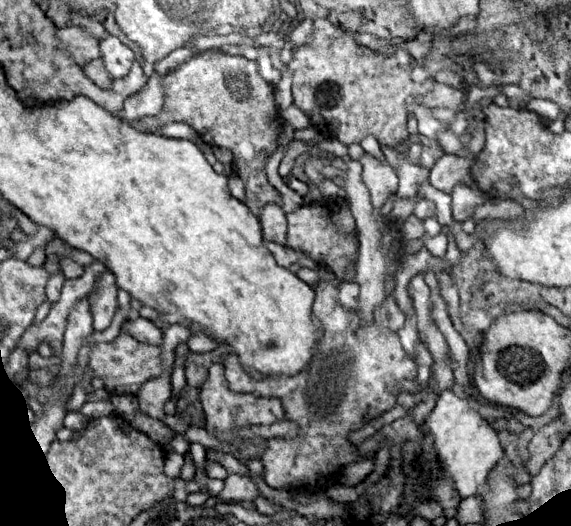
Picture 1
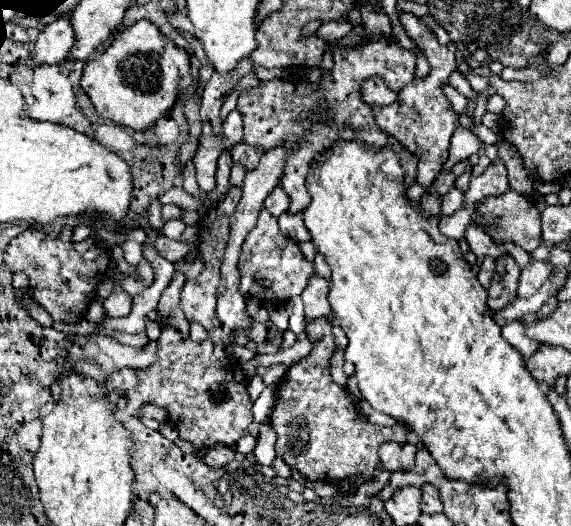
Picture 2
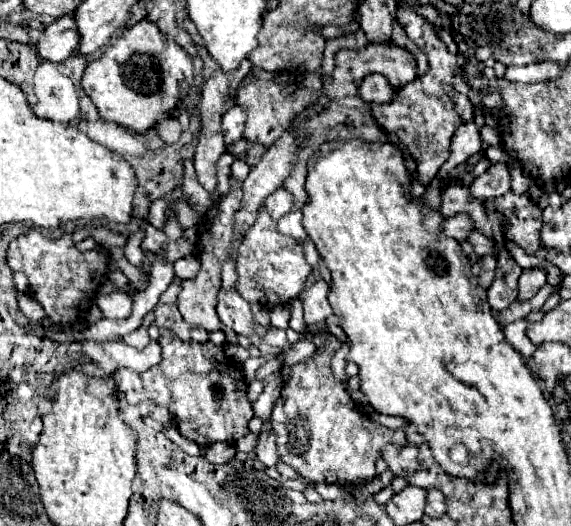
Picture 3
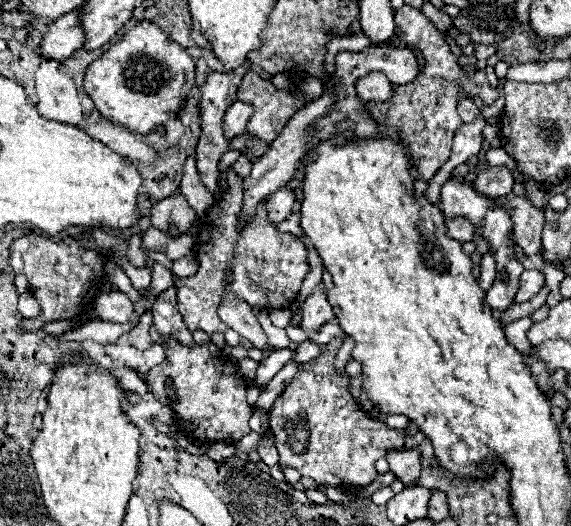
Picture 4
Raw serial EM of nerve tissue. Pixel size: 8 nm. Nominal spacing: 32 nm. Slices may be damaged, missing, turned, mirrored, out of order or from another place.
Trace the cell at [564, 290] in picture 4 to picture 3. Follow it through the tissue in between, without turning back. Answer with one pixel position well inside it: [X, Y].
[570, 287]

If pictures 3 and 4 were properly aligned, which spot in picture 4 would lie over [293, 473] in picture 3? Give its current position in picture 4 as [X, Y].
[293, 473]

